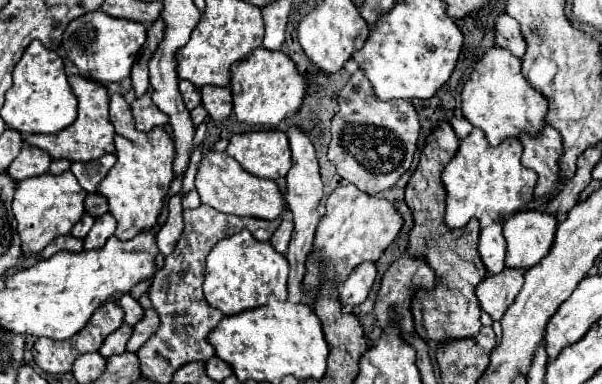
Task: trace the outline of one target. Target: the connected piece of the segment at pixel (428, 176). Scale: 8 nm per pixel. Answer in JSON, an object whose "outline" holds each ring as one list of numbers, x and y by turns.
{"outline":[[441,121,431,135,425,141,425,147,421,151,419,157,419,165,415,169,415,173,411,175,407,187,405,187,405,203,413,213,415,225,409,233,409,245,407,245,407,253,411,257,421,257,427,261,427,265,435,271,435,287,431,291,427,289,417,289,413,293,411,299,411,313,415,319,415,329,417,333,427,341,427,339,435,339,437,343,447,341,447,339,463,339,463,337,473,337,475,333,481,331,481,307,479,301,475,297,475,287,477,283,487,275,487,269,483,269,483,263,479,261,479,253,477,253,477,243,479,243,479,221,469,221,463,229,447,229,445,225,445,193,443,193,443,185,441,185,441,171,445,167,445,163,451,159,451,155,457,153,459,147,459,139,453,133,451,125,447,121]]}

